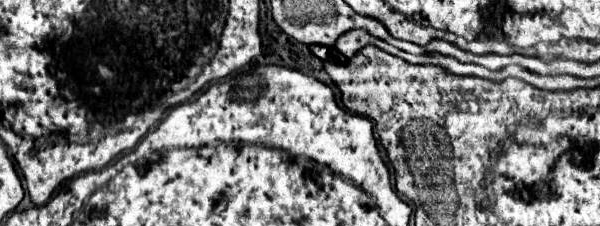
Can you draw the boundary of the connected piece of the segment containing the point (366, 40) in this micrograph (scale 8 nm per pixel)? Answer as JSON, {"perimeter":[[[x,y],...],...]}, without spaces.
{"perimeter":[[[345,32],[339,40],[337,40],[337,50],[343,54],[343,56],[347,56],[347,58],[353,58],[361,48],[365,48],[365,46],[377,46],[377,48],[381,48],[381,50],[385,50],[385,52],[389,52],[389,54],[395,54],[395,56],[399,56],[401,58],[401,54],[403,54],[403,50],[399,50],[399,48],[395,48],[395,46],[387,46],[387,42],[383,42],[383,40],[375,40],[373,36],[367,36],[367,32]]]}

